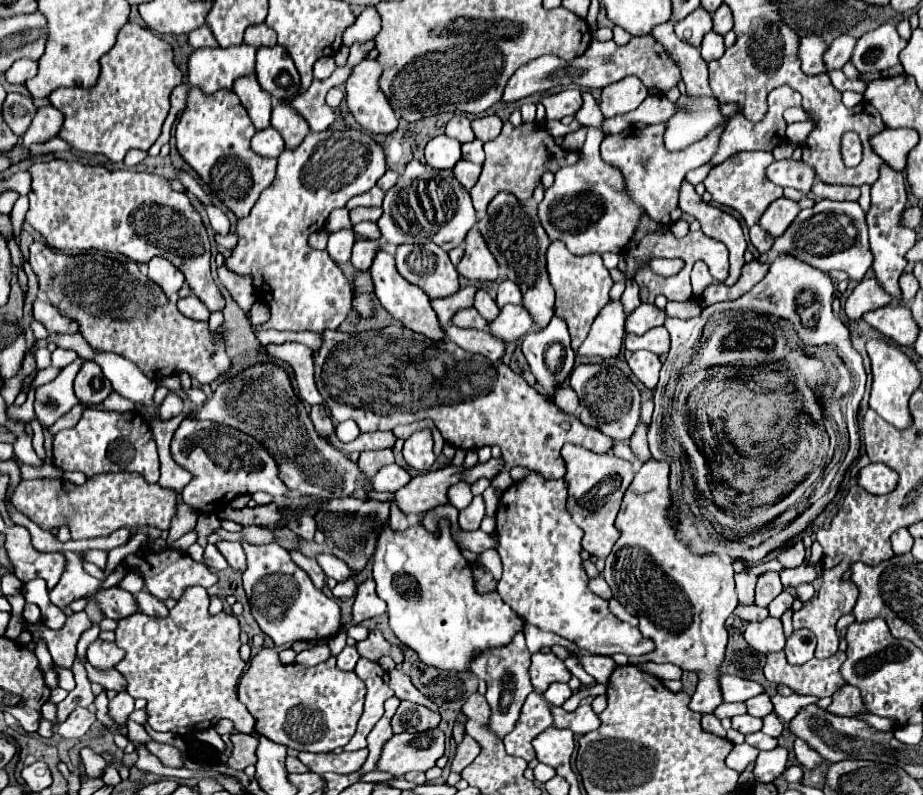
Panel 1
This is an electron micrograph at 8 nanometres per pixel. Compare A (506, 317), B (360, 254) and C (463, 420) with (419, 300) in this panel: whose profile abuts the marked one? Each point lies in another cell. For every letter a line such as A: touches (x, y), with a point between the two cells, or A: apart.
A: apart
B: touches (374, 257)
C: touches (420, 332)

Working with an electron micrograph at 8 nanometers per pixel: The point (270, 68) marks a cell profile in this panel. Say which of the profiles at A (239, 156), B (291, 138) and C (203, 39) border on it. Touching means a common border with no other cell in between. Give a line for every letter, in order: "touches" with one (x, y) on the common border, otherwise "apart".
A: apart
B: touches (281, 99)
C: apart

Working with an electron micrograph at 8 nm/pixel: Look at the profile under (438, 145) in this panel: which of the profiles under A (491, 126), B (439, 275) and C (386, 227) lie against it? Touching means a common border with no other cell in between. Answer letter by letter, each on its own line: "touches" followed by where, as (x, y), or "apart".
A: apart
B: apart
C: touches (437, 168)

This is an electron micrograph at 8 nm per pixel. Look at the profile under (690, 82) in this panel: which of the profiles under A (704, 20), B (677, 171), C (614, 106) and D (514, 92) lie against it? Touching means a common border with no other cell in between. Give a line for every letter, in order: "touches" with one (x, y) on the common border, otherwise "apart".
A: touches (682, 39)
B: apart
C: apart
D: touches (668, 54)

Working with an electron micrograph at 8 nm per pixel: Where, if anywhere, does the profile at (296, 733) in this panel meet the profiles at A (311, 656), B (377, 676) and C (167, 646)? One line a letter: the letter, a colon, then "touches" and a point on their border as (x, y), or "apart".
A: touches (313, 664)
B: touches (363, 705)
C: touches (244, 704)

